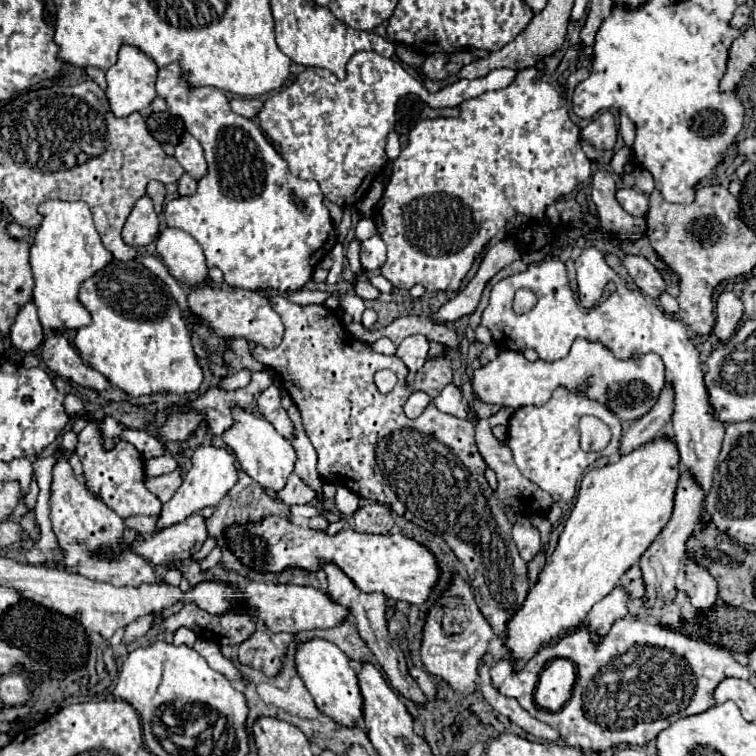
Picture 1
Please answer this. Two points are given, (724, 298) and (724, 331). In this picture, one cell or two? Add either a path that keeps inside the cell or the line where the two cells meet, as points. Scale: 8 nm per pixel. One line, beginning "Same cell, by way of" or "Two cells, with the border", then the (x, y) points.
Same cell, by way of (721, 315)

